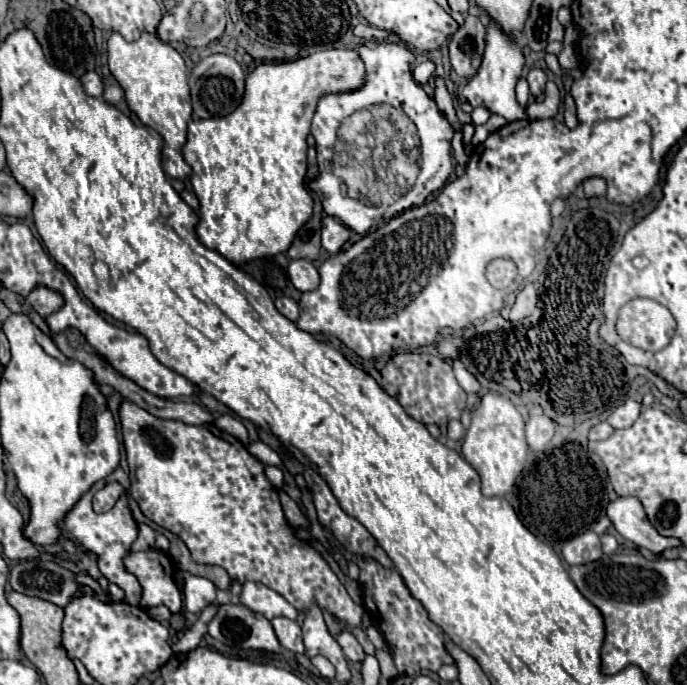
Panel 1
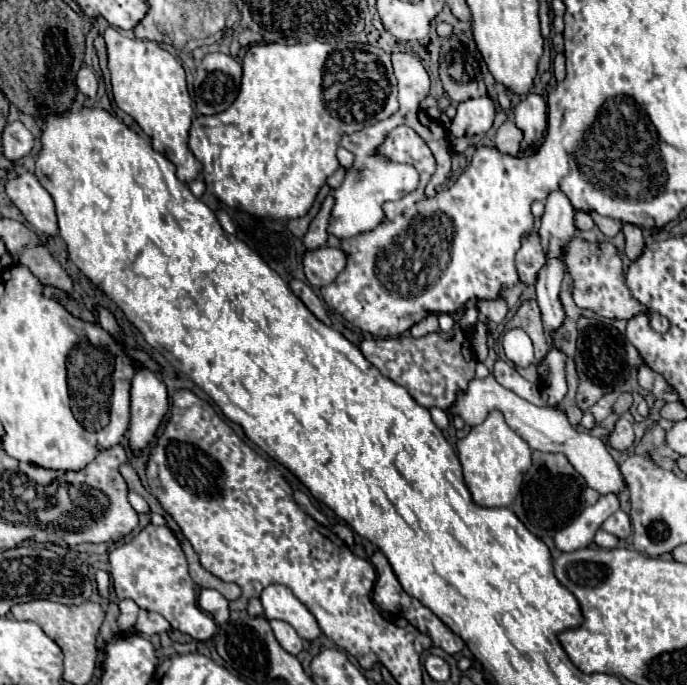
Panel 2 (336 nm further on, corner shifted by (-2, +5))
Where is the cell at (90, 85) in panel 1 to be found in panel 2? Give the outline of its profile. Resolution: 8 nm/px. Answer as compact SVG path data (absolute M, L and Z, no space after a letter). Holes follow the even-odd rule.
M82 67L82 69L78 71L76 85L78 85L78 91L82 91L86 97L90 97L90 99L96 97L96 91L98 91L98 79L96 79L96 75L94 75L92 69Z

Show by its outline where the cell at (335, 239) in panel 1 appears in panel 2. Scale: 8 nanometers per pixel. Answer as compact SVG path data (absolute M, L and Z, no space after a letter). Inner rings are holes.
M326 197L326 201L322 203L320 213L310 223L310 229L304 235L304 245L308 249L318 249L318 247L324 247L328 243L328 221L330 221L332 205L334 205L334 197Z

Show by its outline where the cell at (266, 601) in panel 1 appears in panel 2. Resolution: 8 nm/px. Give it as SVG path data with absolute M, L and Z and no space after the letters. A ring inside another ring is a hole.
M268 585L260 595L266 619L280 619L290 623L302 639L316 639L322 635L314 615L300 603L300 599L286 585Z

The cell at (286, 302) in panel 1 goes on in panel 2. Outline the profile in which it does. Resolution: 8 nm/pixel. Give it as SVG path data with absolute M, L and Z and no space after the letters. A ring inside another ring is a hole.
M292 279L292 281L290 281L290 289L292 289L292 293L294 293L294 295L296 295L296 297L298 297L322 323L330 325L328 313L326 313L322 301L316 297L316 293L310 289L310 285L306 285L306 283L298 281L298 279Z

